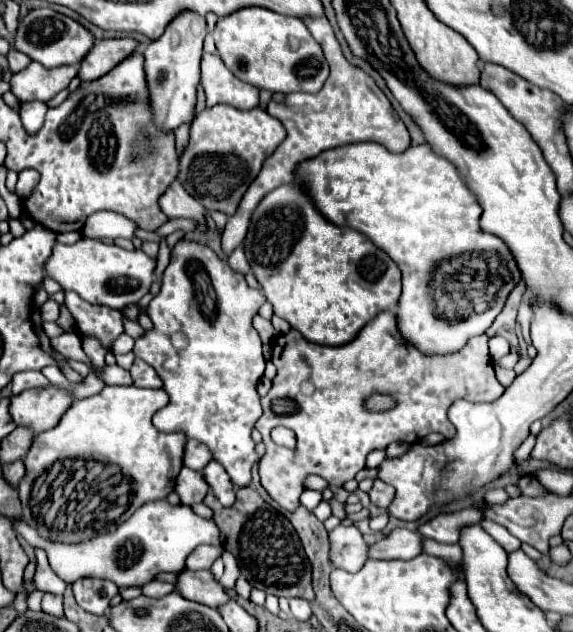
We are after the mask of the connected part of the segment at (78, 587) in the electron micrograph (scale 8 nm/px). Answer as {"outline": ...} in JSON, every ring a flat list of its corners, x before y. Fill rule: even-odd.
{"outline":[[79,578,71,584,77,604,93,614,107,614,111,598,117,594,117,586,111,580]]}

